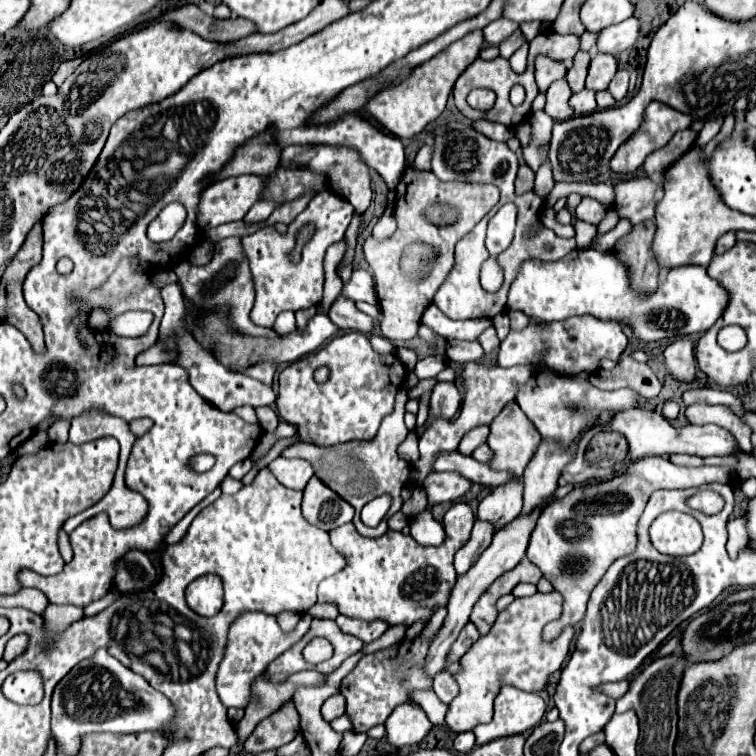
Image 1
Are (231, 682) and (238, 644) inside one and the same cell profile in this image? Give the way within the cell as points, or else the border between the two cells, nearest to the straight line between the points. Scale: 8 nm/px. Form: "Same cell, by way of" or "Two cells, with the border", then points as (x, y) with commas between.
Same cell, by way of (226, 663)

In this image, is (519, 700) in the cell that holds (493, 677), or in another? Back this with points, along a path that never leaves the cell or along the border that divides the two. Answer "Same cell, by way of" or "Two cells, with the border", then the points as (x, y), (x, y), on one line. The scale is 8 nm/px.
Two cells, with the border (473, 731), (478, 725), (488, 724), (492, 721), (493, 702), (504, 685), (514, 685), (514, 687), (524, 691), (542, 693)

